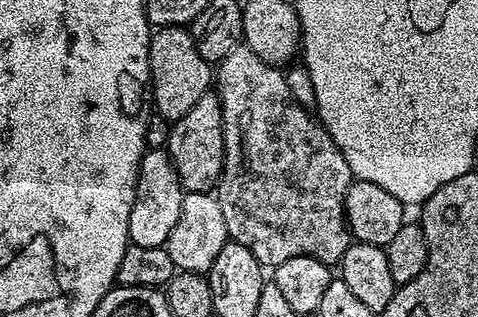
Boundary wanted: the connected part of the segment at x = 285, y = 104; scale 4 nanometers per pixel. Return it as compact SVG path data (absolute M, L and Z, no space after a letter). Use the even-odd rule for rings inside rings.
M239 46L215 67L215 94L221 100L221 124L225 160L215 194L230 240L248 245L262 268L272 269L291 257L315 257L330 265L340 264L351 242L345 221L345 194L355 181L347 157L335 145L329 131L310 108L299 105L287 89L285 71L263 61L250 47Z

